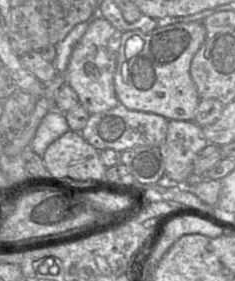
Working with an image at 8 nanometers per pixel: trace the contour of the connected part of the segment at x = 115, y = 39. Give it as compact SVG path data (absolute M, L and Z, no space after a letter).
M103 17L94 19L74 47L67 69L63 73L65 82L75 90L79 102L90 115L112 109L119 103L115 92L114 76L122 34L123 32L107 19Z

